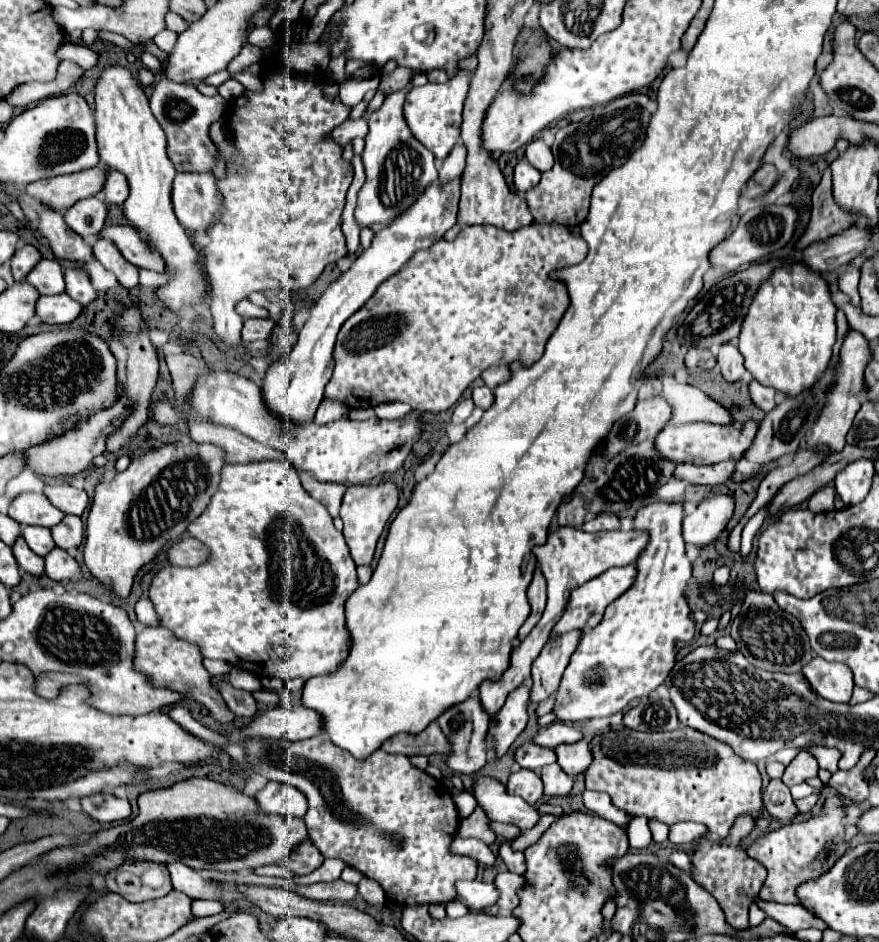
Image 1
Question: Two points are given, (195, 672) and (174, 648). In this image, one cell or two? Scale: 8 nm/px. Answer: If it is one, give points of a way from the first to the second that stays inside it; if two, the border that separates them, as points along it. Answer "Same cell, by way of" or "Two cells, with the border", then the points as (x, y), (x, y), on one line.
Same cell, by way of (187, 672)

